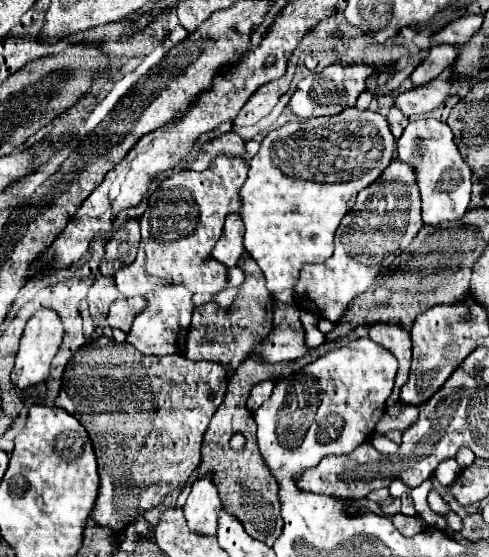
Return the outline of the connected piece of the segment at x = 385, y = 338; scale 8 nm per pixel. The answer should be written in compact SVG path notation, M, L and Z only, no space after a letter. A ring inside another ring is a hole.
M373 324L369 328L369 338L381 346L385 346L399 362L399 370L397 370L397 378L395 378L395 388L391 392L391 396L387 398L387 404L395 404L399 400L399 388L407 382L409 376L409 366L411 366L411 340L409 334L405 330L401 330L399 326L391 326L391 324Z

